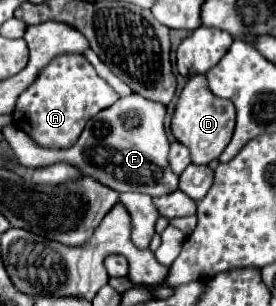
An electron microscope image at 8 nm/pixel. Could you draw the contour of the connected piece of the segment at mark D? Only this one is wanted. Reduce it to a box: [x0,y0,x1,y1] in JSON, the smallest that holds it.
[172,75,236,165]

